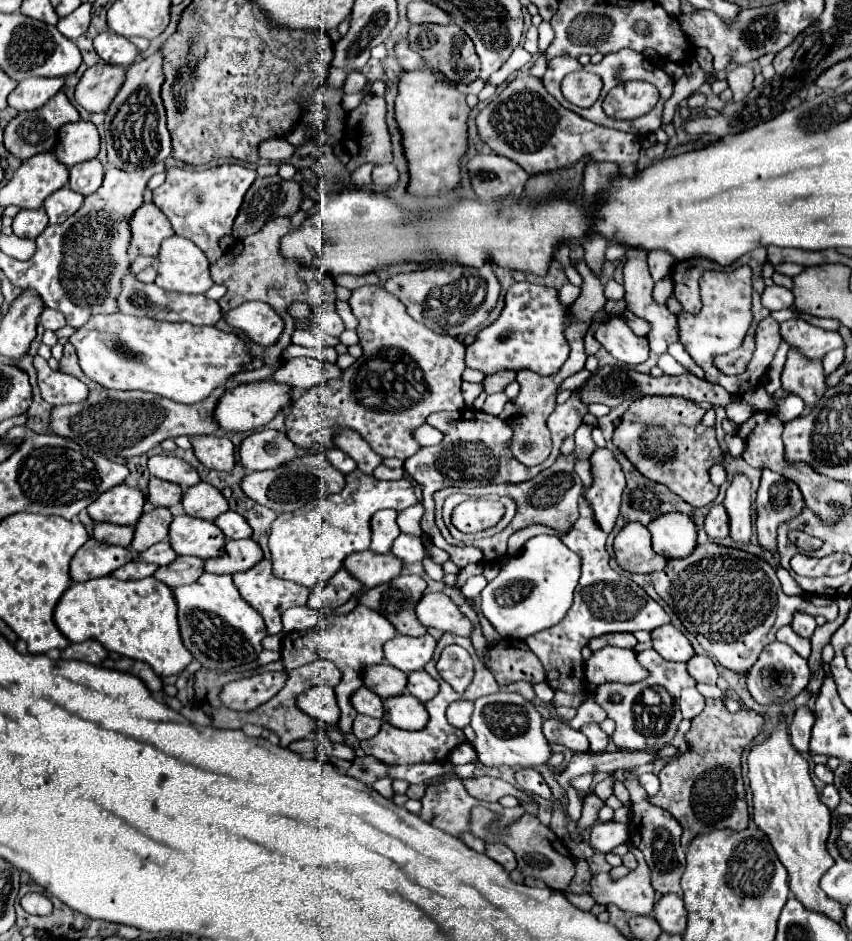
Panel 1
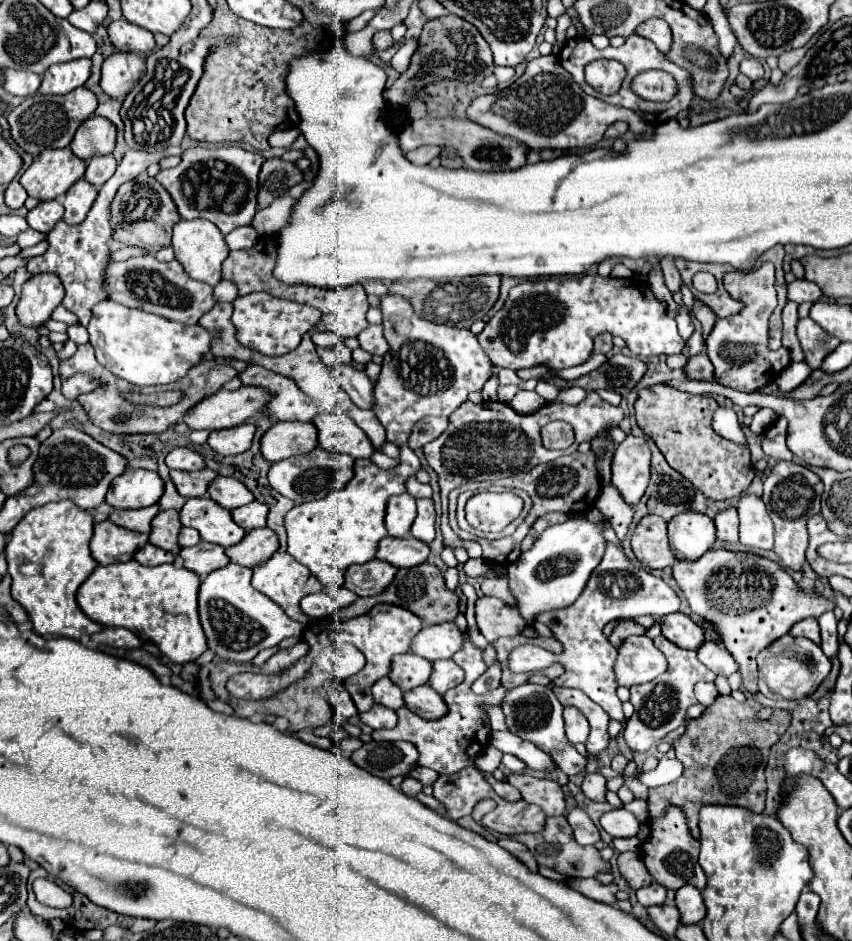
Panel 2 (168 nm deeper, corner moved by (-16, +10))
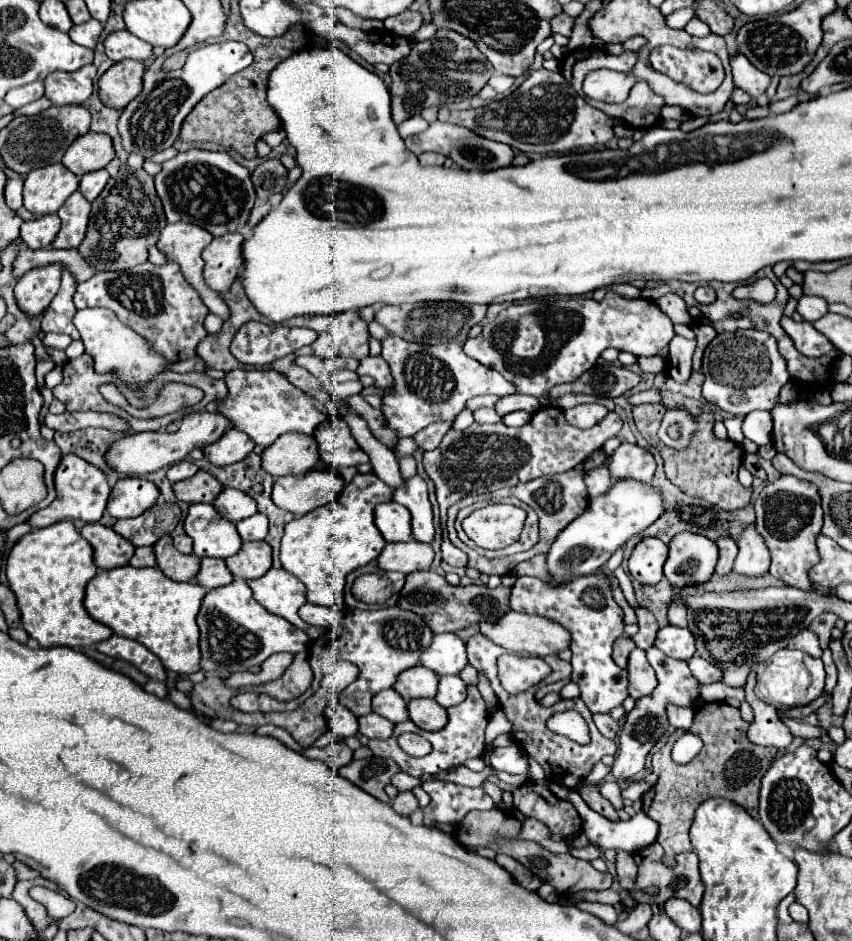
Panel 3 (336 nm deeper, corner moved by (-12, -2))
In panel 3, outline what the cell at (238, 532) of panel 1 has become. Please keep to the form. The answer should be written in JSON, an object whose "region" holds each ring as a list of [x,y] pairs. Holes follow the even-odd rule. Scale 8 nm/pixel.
{"region":[[[256,513],[244,521],[238,521],[236,527],[242,541],[260,541],[268,535],[268,517],[262,513]]]}

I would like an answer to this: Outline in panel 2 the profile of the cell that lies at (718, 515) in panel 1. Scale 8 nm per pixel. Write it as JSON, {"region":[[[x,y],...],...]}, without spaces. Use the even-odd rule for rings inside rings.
{"region":[[[734,507],[722,511],[714,519],[718,529],[718,539],[724,543],[738,543],[738,513]]]}

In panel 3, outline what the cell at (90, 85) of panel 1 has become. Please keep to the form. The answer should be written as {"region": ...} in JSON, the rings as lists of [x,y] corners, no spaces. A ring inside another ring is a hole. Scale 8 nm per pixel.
{"region":[[[120,61],[112,65],[98,81],[100,99],[104,105],[124,109],[142,91],[144,65],[140,61]]]}

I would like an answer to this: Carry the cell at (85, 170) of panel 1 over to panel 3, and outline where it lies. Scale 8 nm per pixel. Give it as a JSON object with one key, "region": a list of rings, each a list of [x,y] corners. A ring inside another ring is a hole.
{"region":[[[106,169],[90,171],[90,173],[82,175],[82,179],[80,179],[80,189],[78,189],[78,191],[80,191],[88,201],[94,201],[94,199],[100,195],[100,191],[106,187],[108,179],[110,179],[110,175],[108,175]]]}

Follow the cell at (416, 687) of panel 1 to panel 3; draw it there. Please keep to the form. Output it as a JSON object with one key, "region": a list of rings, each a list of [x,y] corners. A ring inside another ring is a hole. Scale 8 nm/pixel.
{"region":[[[442,675],[438,677],[438,693],[434,699],[446,709],[458,705],[466,699],[466,683],[458,675]]]}

